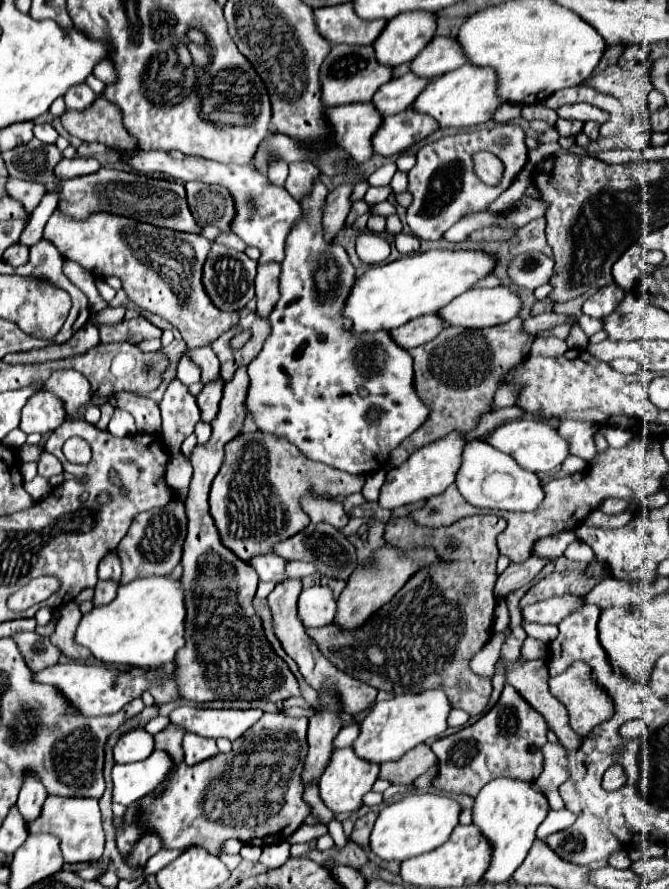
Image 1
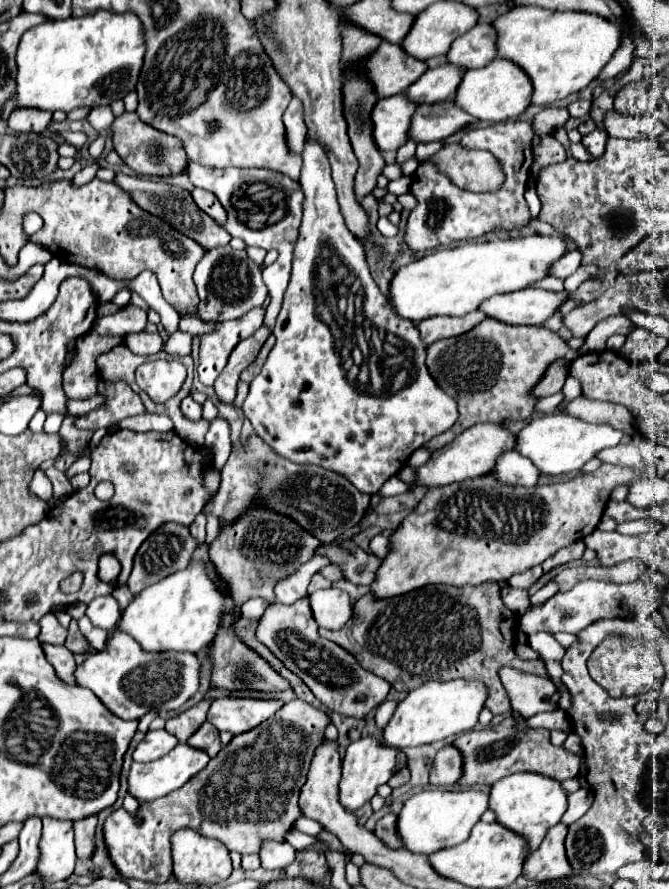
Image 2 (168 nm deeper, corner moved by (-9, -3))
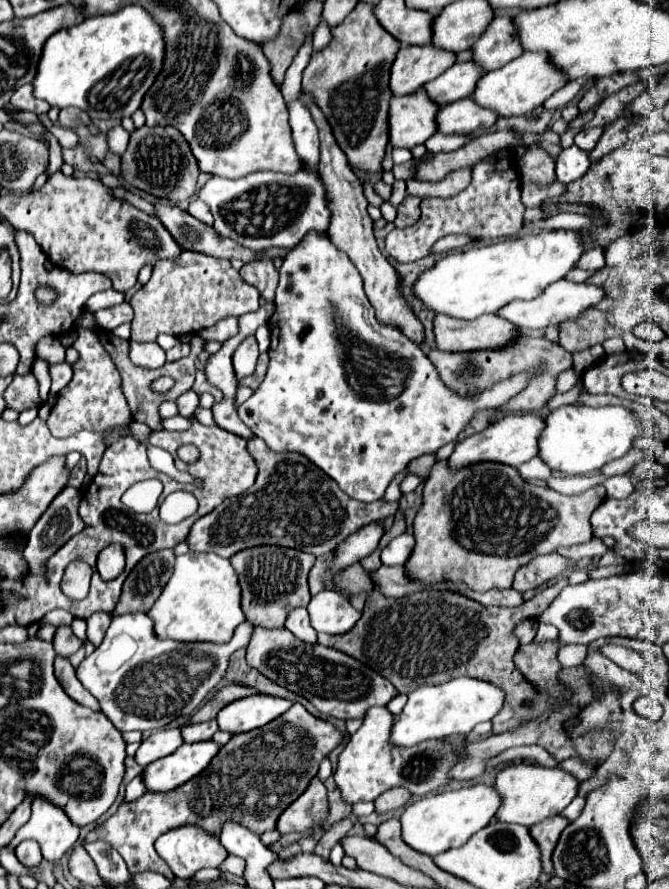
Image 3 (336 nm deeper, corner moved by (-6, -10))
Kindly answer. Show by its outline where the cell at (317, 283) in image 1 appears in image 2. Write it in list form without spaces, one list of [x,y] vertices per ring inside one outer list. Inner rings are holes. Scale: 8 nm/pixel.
[[[308,140],[304,144],[304,152],[302,152],[302,176],[300,176],[300,186],[304,190],[304,218],[300,224],[300,236],[296,240],[296,248],[294,248],[294,258],[292,258],[292,276],[290,276],[290,284],[286,288],[284,294],[284,302],[282,302],[282,310],[276,318],[274,324],[274,336],[276,336],[276,344],[268,354],[266,364],[262,366],[260,374],[250,382],[250,392],[248,398],[244,400],[244,416],[252,422],[256,434],[268,442],[268,446],[288,458],[294,460],[296,464],[316,464],[322,468],[328,468],[332,472],[344,474],[360,492],[364,494],[376,494],[378,488],[392,478],[394,474],[398,474],[398,470],[408,462],[408,456],[420,448],[424,442],[428,442],[430,438],[446,432],[458,418],[458,408],[456,408],[456,400],[450,398],[444,390],[438,388],[438,384],[432,380],[432,376],[426,370],[424,358],[426,358],[426,346],[422,344],[418,330],[414,326],[414,322],[410,320],[402,320],[398,318],[392,308],[388,306],[386,296],[378,290],[372,272],[368,268],[366,262],[366,254],[362,244],[352,238],[352,232],[348,232],[348,226],[344,224],[344,218],[340,216],[340,204],[336,200],[336,192],[334,192],[334,182],[332,182],[332,174],[330,174],[330,164],[326,158],[324,148],[318,142]]]

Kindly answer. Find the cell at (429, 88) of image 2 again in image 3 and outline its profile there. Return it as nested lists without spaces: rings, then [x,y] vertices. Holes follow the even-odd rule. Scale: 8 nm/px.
[[[473,61],[455,63],[443,75],[429,81],[423,89],[439,105],[453,103],[453,101],[459,101],[463,97],[471,97],[475,87],[477,87],[477,81],[483,75],[485,75],[485,69],[477,67],[477,63],[473,63]]]

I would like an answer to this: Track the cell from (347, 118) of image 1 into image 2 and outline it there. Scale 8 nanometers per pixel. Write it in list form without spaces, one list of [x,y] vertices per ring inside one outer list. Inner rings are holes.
[[[404,94],[380,98],[372,108],[372,140],[380,152],[398,150],[406,142],[406,130],[416,104],[410,104]]]

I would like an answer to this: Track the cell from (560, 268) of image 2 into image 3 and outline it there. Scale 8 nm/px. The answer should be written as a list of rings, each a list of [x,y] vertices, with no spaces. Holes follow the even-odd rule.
[[[601,247],[587,249],[585,255],[583,255],[581,261],[579,261],[579,267],[581,267],[581,269],[593,269],[593,271],[605,267],[605,251],[603,251]]]

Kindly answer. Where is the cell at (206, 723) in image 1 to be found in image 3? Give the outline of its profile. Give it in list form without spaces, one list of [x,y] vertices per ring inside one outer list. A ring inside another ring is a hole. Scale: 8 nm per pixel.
[[[251,695],[237,699],[223,707],[217,715],[217,723],[221,731],[229,733],[245,733],[249,729],[257,729],[267,725],[269,721],[283,715],[293,705],[291,699],[281,699],[275,695]]]

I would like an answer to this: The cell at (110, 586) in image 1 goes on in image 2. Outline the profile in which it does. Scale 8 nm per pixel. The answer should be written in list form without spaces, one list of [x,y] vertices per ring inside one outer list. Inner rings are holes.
[[[100,596],[88,604],[86,616],[92,620],[94,626],[110,630],[120,618],[120,608],[112,596]]]

